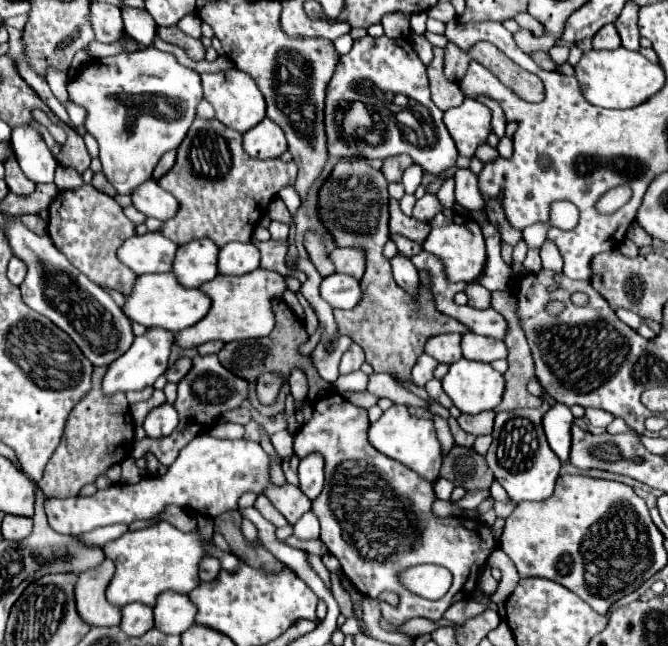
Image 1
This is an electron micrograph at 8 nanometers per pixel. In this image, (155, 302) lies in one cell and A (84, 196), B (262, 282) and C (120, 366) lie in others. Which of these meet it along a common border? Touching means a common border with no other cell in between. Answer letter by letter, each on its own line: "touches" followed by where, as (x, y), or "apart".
A: touches (132, 287)
B: touches (204, 316)
C: touches (161, 327)

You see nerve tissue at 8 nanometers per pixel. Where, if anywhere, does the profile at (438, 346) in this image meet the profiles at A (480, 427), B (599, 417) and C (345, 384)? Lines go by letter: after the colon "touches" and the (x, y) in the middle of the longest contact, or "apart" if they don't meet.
A: apart
B: apart
C: apart

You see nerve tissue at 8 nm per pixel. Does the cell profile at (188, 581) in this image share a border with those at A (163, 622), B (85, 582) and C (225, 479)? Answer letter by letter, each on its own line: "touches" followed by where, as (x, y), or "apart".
A: touches (165, 591)
B: touches (108, 584)
C: touches (205, 515)

